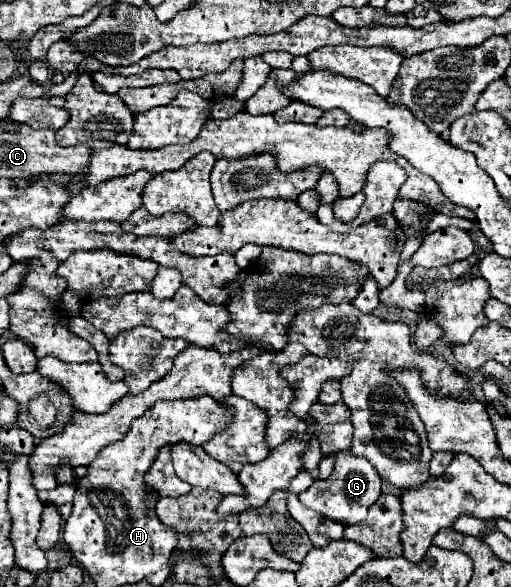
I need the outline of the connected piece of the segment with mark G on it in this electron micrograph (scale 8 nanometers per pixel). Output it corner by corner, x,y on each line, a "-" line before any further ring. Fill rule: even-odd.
340,451
334,461
334,471
324,481
314,481
306,491
298,495
302,505
320,511
322,515
330,517
332,521
338,521
342,525
356,525
366,519
368,507
380,497
382,479
374,465
366,461
364,457
354,457
350,451

